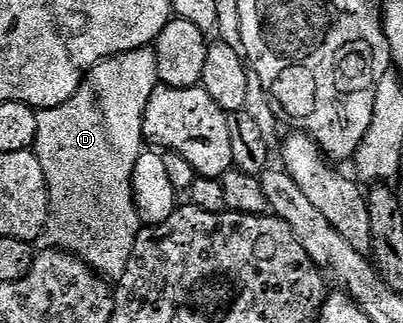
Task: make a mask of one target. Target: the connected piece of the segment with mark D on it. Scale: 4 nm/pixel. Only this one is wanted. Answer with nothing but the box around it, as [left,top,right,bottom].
[32,49,158,276]

